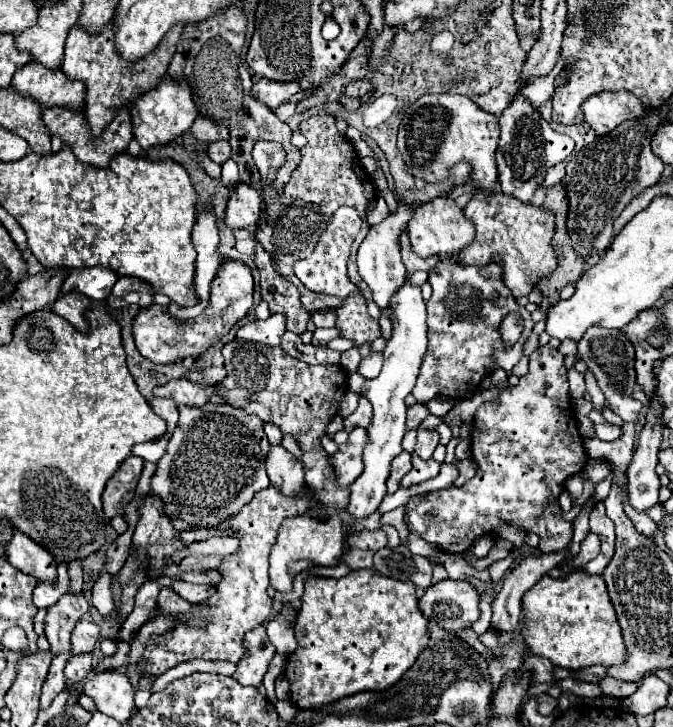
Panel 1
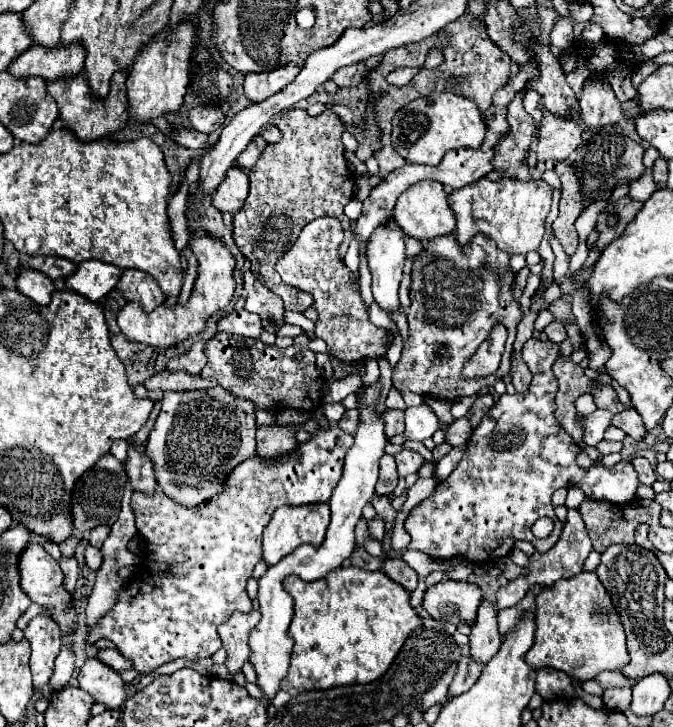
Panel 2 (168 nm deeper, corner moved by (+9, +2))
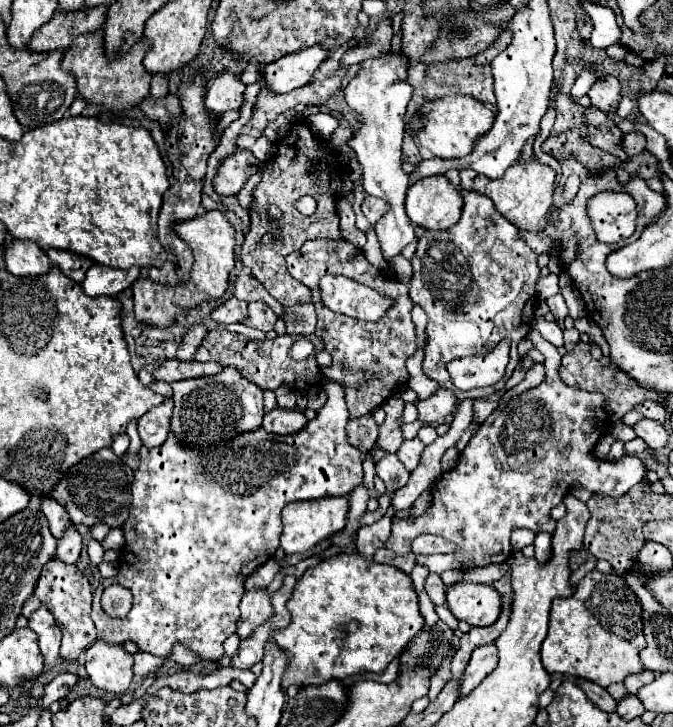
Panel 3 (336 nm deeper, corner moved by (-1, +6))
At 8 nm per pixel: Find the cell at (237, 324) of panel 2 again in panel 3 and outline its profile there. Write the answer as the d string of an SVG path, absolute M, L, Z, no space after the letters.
M238 298L226 300L220 308L212 312L212 320L218 324L234 324L234 322L244 322L248 316L248 304L240 302Z

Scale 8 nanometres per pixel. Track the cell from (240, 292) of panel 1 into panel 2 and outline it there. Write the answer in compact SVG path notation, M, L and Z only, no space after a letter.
M192 236L190 240L192 252L198 260L198 276L194 280L194 290L188 298L186 304L176 304L176 306L156 306L152 312L144 312L140 304L136 302L126 302L126 306L118 314L118 326L122 334L134 342L144 342L150 346L160 346L160 348L170 348L180 340L186 340L188 336L194 336L204 330L206 320L210 314L216 314L218 310L226 308L228 302L232 300L236 282L232 278L234 272L234 256L230 250L212 236Z

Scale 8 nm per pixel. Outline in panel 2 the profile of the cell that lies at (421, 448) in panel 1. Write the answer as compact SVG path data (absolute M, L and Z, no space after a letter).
M426 404L406 408L404 416L406 416L406 430L404 430L406 440L422 442L440 428L440 422L438 422L434 410Z

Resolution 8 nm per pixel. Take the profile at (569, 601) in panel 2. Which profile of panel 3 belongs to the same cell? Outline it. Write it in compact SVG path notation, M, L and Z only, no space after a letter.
M598 570L588 572L578 584L570 598L556 598L550 612L548 636L542 644L542 664L550 674L566 674L592 680L600 686L610 686L622 682L628 674L642 672L638 652L646 646L642 634L642 608L636 600L636 594L626 586L626 582L616 574L604 574Z

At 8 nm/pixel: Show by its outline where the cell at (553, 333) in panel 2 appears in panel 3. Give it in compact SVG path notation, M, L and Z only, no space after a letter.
M556 294L556 296L548 298L546 302L548 302L548 306L550 306L550 312L552 312L554 318L556 318L556 324L558 324L560 328L564 328L564 318L568 316L568 306L566 306L562 294Z

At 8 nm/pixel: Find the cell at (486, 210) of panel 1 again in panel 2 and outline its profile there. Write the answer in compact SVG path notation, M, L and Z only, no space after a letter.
M504 176L496 182L482 178L476 184L448 194L450 210L456 216L456 240L466 244L478 232L486 234L508 254L528 254L538 250L544 236L544 220L552 202L552 186L544 180L518 180Z

